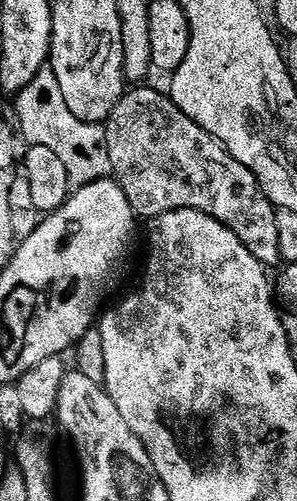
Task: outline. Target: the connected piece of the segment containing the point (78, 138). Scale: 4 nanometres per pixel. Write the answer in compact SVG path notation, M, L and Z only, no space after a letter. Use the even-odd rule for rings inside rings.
M48 68L36 72L32 82L16 95L16 102L18 102L16 126L21 137L23 134L30 146L44 145L55 154L60 163L64 164L64 172L67 173L71 187L87 186L110 174L105 125L85 122L72 116L68 104L64 104L64 92L60 92L56 72Z

